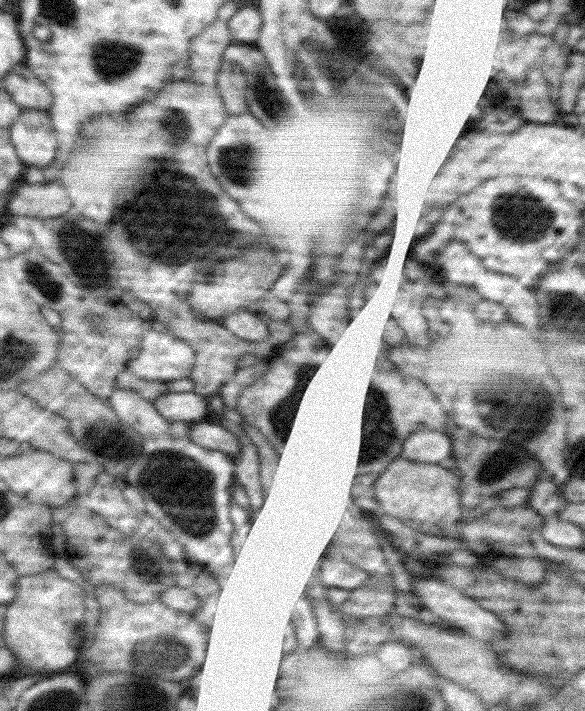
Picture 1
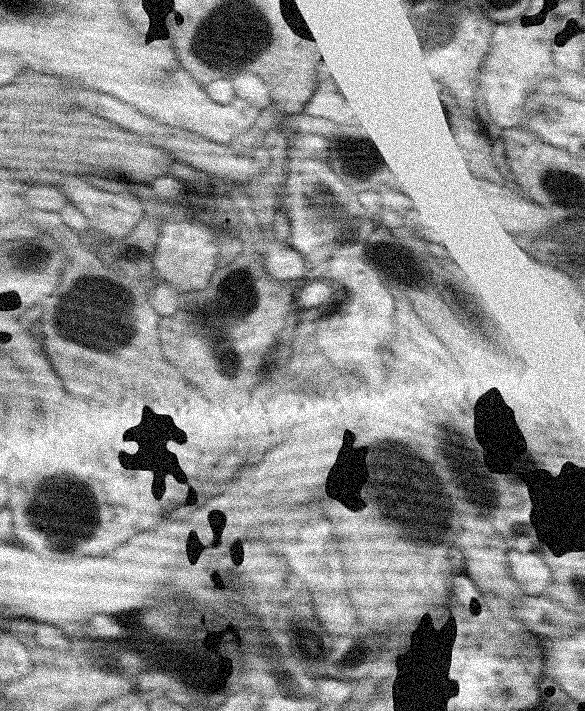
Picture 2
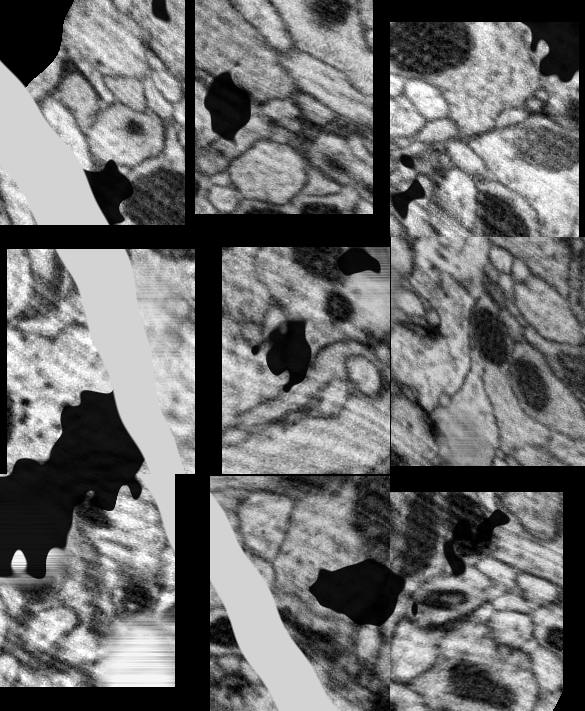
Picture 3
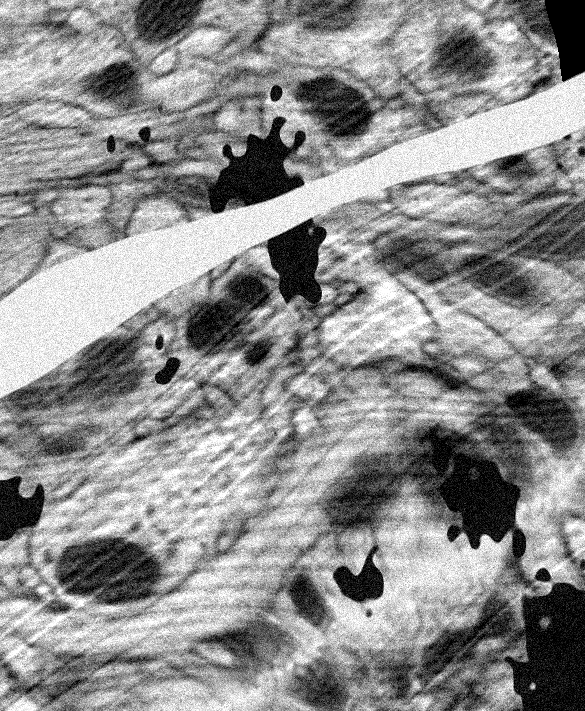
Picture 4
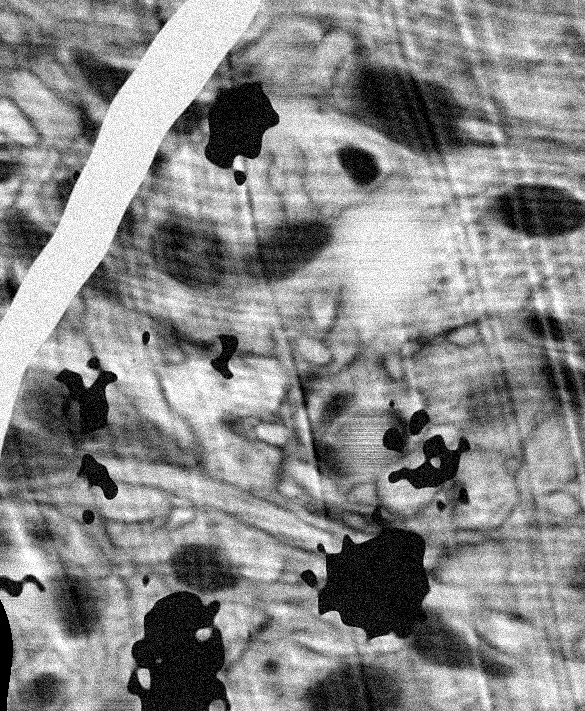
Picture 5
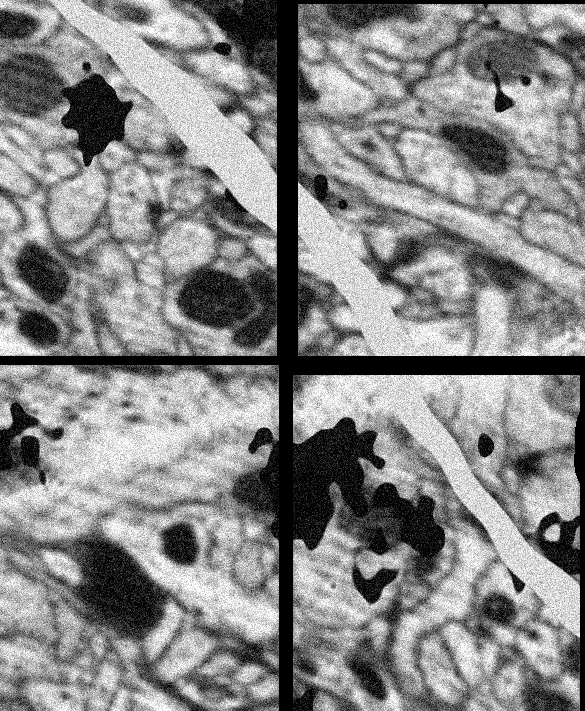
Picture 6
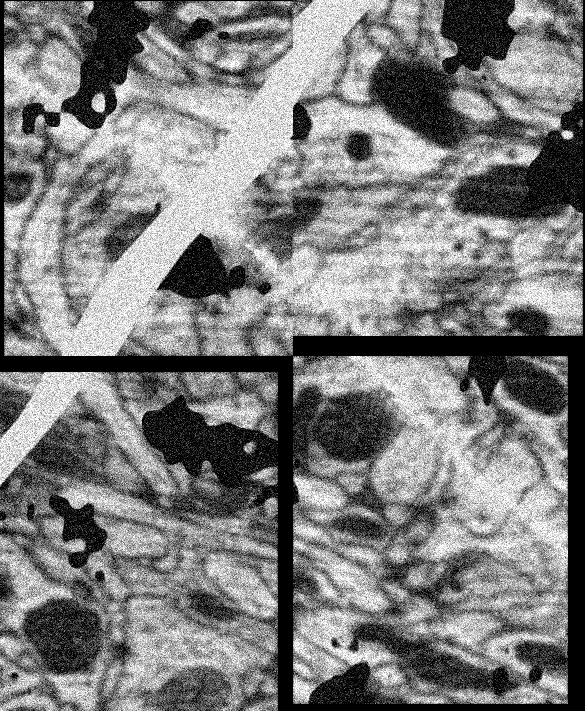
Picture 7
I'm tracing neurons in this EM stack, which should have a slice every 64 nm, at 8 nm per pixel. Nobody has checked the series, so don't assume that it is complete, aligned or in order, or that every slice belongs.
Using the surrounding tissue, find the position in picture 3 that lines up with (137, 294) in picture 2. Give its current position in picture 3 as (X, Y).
(202, 186)

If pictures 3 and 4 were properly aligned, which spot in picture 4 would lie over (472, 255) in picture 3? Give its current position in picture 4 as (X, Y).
(345, 211)

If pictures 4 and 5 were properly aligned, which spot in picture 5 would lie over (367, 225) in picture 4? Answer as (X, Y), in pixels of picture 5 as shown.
(201, 482)

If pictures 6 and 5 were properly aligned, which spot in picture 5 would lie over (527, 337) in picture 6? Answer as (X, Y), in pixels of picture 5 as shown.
(116, 416)

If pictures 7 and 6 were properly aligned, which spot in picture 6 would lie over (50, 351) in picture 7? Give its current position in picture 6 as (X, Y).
(510, 425)

